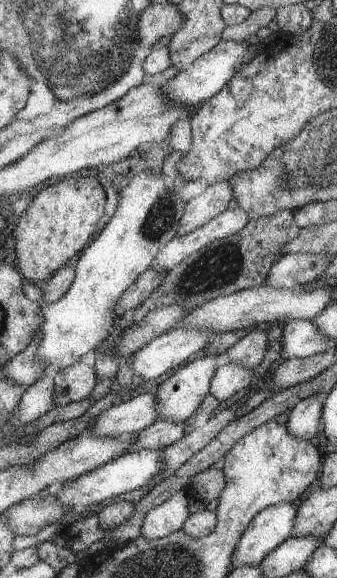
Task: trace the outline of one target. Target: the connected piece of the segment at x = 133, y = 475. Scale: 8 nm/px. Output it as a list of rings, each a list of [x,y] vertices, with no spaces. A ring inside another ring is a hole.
[[[137,450],[137,452],[127,452],[111,462],[79,476],[73,482],[65,484],[55,498],[59,498],[61,504],[65,506],[73,506],[73,509],[82,510],[85,506],[93,506],[106,499],[116,498],[134,490],[138,490],[143,486],[147,486],[161,470],[165,468],[163,464],[163,450]]]

